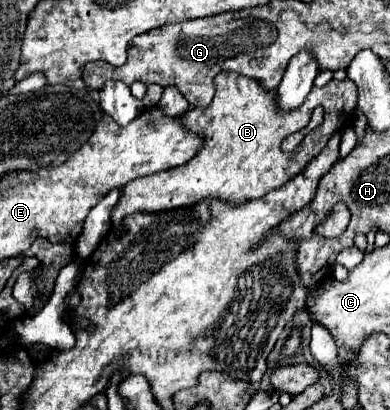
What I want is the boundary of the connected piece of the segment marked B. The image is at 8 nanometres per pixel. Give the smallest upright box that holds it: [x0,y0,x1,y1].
[112,72,358,226]

